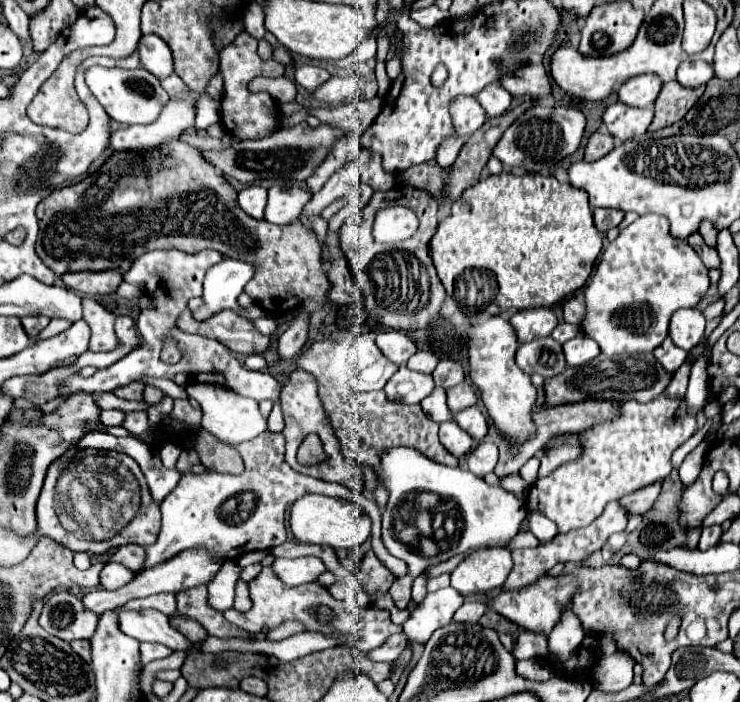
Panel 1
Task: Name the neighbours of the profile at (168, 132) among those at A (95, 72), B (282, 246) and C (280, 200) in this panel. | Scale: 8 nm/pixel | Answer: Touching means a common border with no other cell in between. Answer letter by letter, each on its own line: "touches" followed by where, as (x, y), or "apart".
A: touches (146, 123)
B: touches (146, 151)
C: apart

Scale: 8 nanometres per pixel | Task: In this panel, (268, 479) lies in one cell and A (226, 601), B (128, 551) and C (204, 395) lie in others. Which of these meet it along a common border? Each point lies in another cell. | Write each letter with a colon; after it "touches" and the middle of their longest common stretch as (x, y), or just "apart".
A: touches (243, 554)
B: touches (144, 559)
C: touches (251, 439)

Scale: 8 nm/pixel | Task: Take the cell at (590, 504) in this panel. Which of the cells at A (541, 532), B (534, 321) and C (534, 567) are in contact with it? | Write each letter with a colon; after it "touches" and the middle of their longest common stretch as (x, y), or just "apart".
A: touches (546, 517)
B: apart
C: touches (591, 522)

